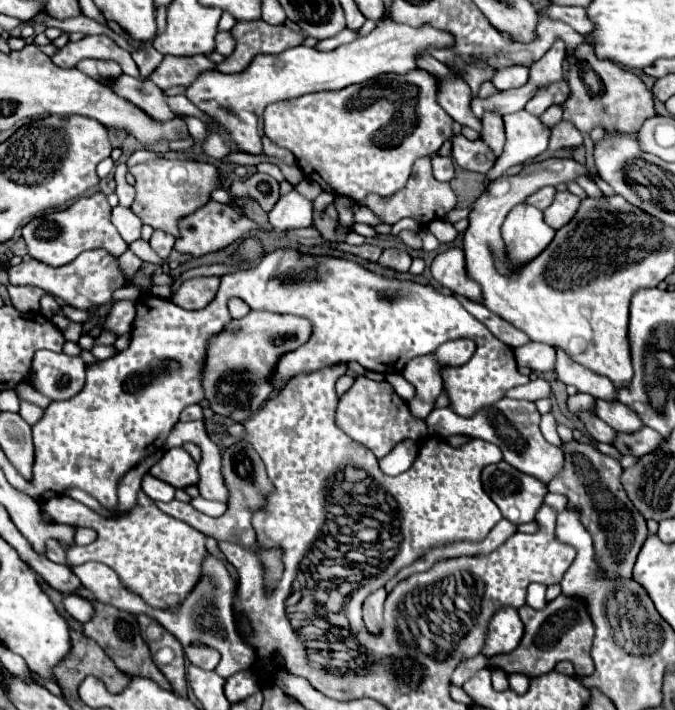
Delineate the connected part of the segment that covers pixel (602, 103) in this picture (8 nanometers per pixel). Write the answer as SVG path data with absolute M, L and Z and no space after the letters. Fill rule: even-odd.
M583 43L581 47L577 47L577 51L573 51L573 55L569 55L567 59L569 63L569 87L571 87L571 97L563 103L563 119L567 121L573 121L575 127L585 133L585 131L591 131L595 125L601 125L607 133L637 133L639 127L643 125L643 121L647 117L653 117L657 115L655 113L655 107L653 107L653 97L651 97L651 91L645 87L645 83L631 71L625 71L621 69L619 65L615 65L613 61L609 59L597 59L593 47L589 43ZM579 63L585 63L589 69L593 69L597 73L597 77L601 79L601 93L597 95L591 95L589 87L585 85L585 81L581 79L581 67Z

